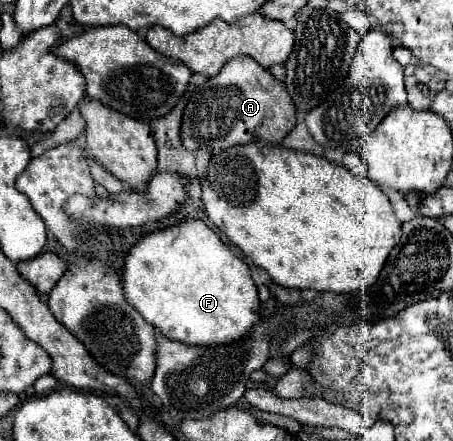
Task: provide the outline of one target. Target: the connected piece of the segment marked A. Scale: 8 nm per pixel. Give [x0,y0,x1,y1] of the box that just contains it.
[181,56,295,150]

